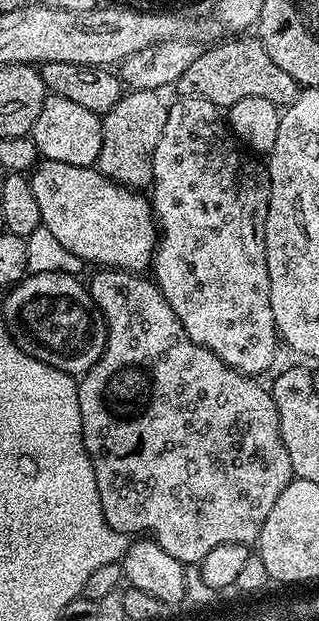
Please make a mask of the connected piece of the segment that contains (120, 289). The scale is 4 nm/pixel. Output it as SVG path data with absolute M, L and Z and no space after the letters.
M101 268L93 279L88 279L89 295L101 309L105 317L105 326L109 330L107 344L103 356L88 370L80 375L77 391L79 392L79 412L81 413L81 431L83 444L89 454L91 464L95 468L95 484L99 488L99 498L103 504L103 516L111 528L126 536L148 536L163 548L163 552L171 552L175 560L182 564L199 564L211 548L219 548L219 544L243 544L249 546L256 543L263 532L263 524L267 524L267 515L271 513L275 500L283 493L283 488L292 482L295 475L291 468L291 456L287 456L287 444L283 444L283 436L279 428L279 412L275 408L275 400L268 389L260 386L256 377L241 374L235 368L223 364L215 352L195 344L191 336L179 324L179 316L171 312L171 304L163 296L156 282L137 272Z

